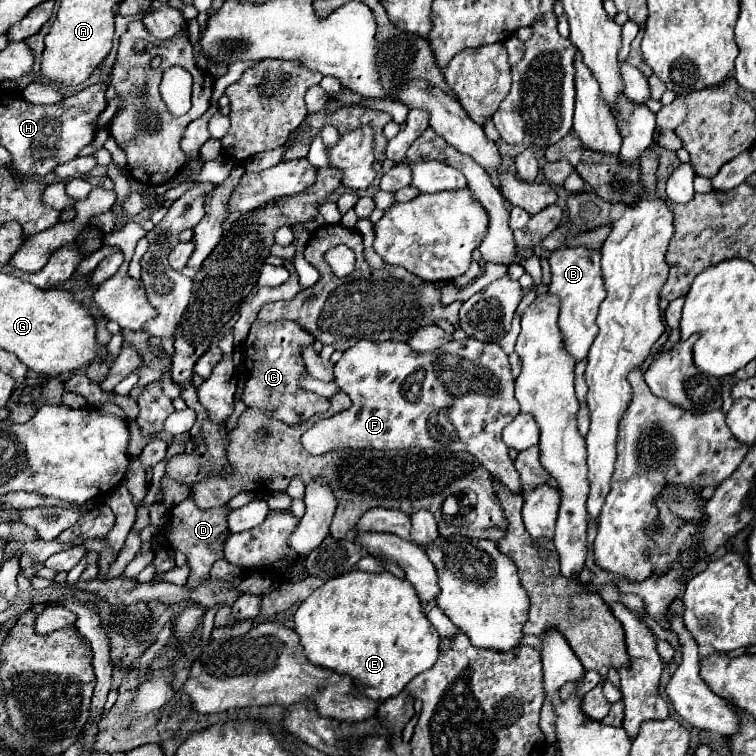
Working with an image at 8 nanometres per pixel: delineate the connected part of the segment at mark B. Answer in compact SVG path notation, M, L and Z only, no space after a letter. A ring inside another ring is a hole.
M559 248L549 258L551 264L551 284L549 294L559 298L559 328L563 336L563 348L567 348L569 356L575 358L575 362L581 362L587 358L587 352L599 332L597 328L597 310L599 304L605 298L603 288L603 276L601 276L601 252L599 250L587 250L587 248Z

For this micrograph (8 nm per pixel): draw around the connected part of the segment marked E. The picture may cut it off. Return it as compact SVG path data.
M353 570L339 578L331 578L297 608L293 620L305 656L313 664L351 676L353 684L377 702L397 696L417 674L433 668L439 652L439 634L421 612L415 588L407 580L395 578L391 572L369 574Z

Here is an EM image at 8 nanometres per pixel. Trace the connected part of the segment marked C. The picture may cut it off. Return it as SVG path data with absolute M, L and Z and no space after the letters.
M279 320L279 322L253 322L249 336L245 340L245 372L247 372L247 386L243 390L243 402L247 406L257 406L271 410L273 416L285 424L297 424L313 414L327 412L329 400L317 394L311 394L299 388L299 378L305 374L305 366L301 360L301 348L311 346L315 338L305 332L297 322Z

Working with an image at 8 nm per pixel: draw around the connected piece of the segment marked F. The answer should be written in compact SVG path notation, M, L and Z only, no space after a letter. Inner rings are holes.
M473 338L451 340L449 344L443 344L437 352L423 352L423 354L419 354L419 352L411 350L411 346L405 344L405 342L371 342L371 340L361 340L361 342L357 342L355 346L351 346L351 348L347 348L347 350L343 352L341 360L334 365L333 371L335 384L337 384L343 392L349 394L349 398L351 398L353 404L351 404L351 408L347 408L345 412L339 412L339 414L335 414L335 416L331 416L331 418L321 418L321 420L317 420L317 422L301 436L301 442L303 442L303 446L305 446L307 452L311 452L311 454L325 454L325 452L331 452L331 450L337 450L337 448L355 448L355 450L363 450L363 448L373 448L373 450L423 448L423 450L427 450L427 448L437 448L437 446L441 446L443 450L469 452L469 454L473 454L473 456L479 460L479 464L489 470L489 474L493 476L495 482L507 486L507 488L509 488L511 492L515 492L515 494L523 494L523 484L521 484L521 480L519 480L519 472L515 470L513 460L509 458L509 448L507 448L505 442L501 440L503 428L505 428L521 410L517 408L517 400L515 400L515 396L513 396L513 376L511 376L511 368L509 368L509 358L507 358L507 354L503 352L503 348L501 348L497 342L485 344L485 342L479 342L479 340L473 340Z

